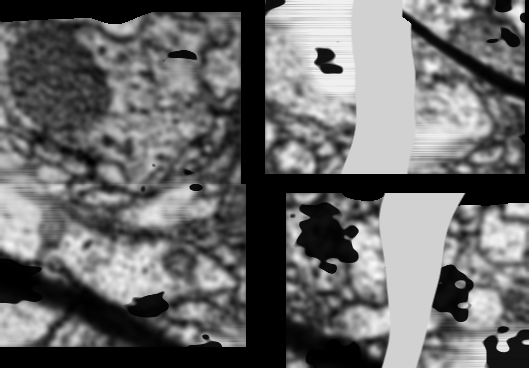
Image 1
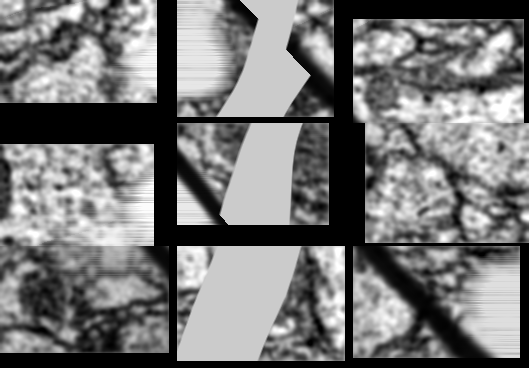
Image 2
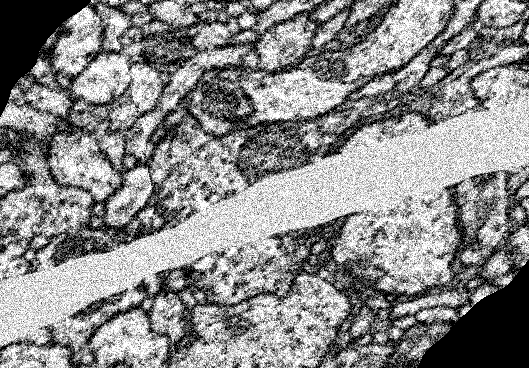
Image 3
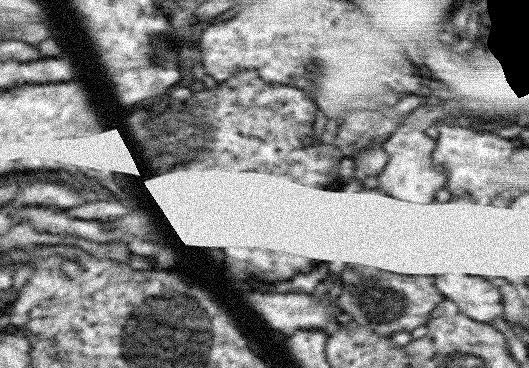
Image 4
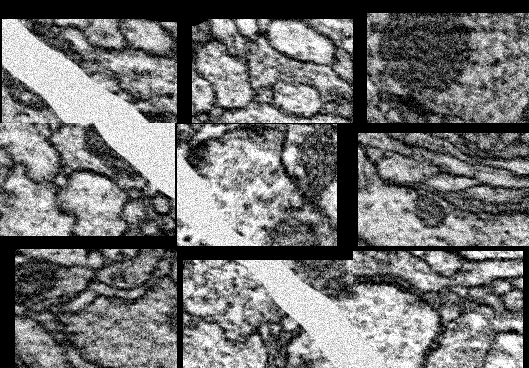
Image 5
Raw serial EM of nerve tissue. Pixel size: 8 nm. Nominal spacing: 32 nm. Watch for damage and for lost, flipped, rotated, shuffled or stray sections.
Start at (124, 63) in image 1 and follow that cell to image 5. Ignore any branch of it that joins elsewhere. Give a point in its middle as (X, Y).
(495, 62)

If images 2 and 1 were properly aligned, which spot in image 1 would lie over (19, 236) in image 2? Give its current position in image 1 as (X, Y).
(121, 136)

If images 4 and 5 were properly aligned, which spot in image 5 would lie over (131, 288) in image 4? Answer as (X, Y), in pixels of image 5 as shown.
(459, 100)

